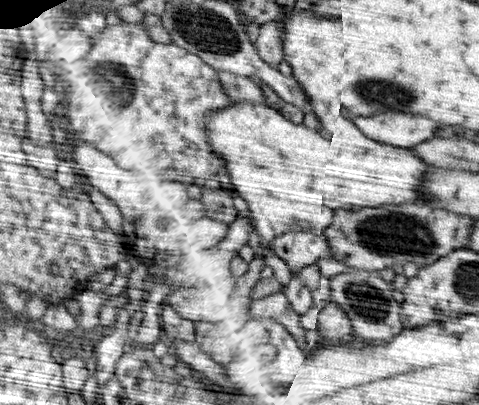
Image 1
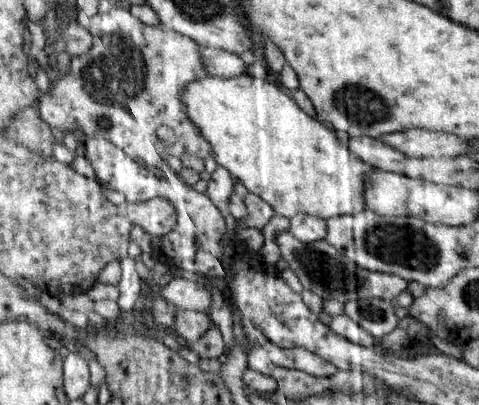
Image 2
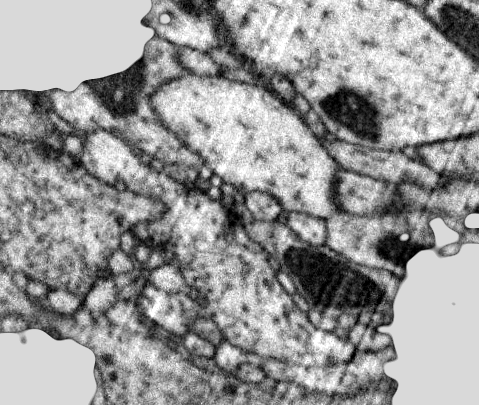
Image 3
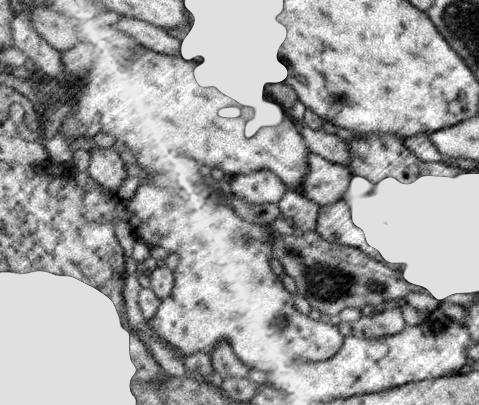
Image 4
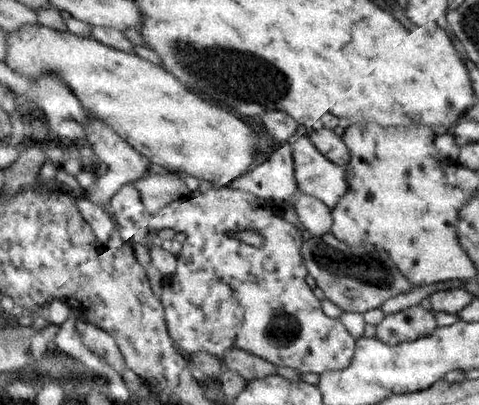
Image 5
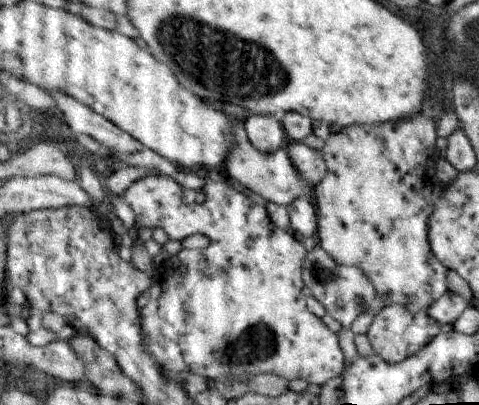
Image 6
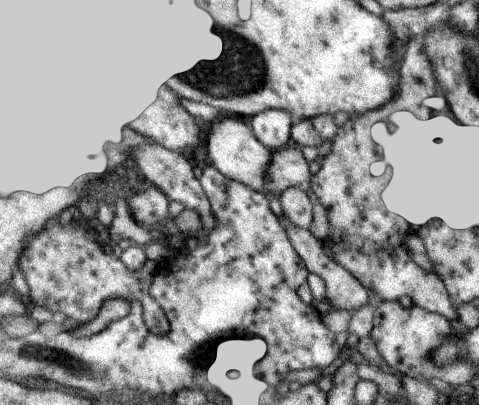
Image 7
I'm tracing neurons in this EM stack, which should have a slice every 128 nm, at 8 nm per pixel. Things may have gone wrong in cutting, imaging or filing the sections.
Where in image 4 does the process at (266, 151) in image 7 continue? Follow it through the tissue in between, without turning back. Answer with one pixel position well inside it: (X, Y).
(328, 182)

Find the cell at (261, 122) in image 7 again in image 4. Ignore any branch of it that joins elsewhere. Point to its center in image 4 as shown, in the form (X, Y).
(260, 188)

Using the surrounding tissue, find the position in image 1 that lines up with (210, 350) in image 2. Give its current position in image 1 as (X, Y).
(208, 363)

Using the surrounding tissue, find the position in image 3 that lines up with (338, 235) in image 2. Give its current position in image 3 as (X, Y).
(342, 244)

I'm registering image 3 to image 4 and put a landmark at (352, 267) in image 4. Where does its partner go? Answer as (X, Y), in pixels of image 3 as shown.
(357, 275)

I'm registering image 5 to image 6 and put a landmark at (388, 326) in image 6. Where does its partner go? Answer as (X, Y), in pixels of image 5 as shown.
(399, 318)

